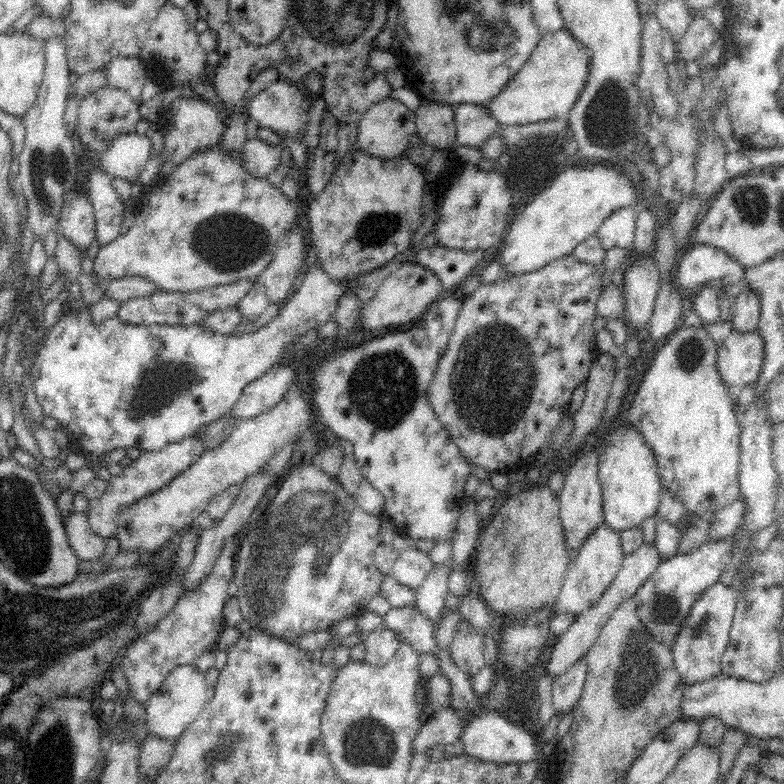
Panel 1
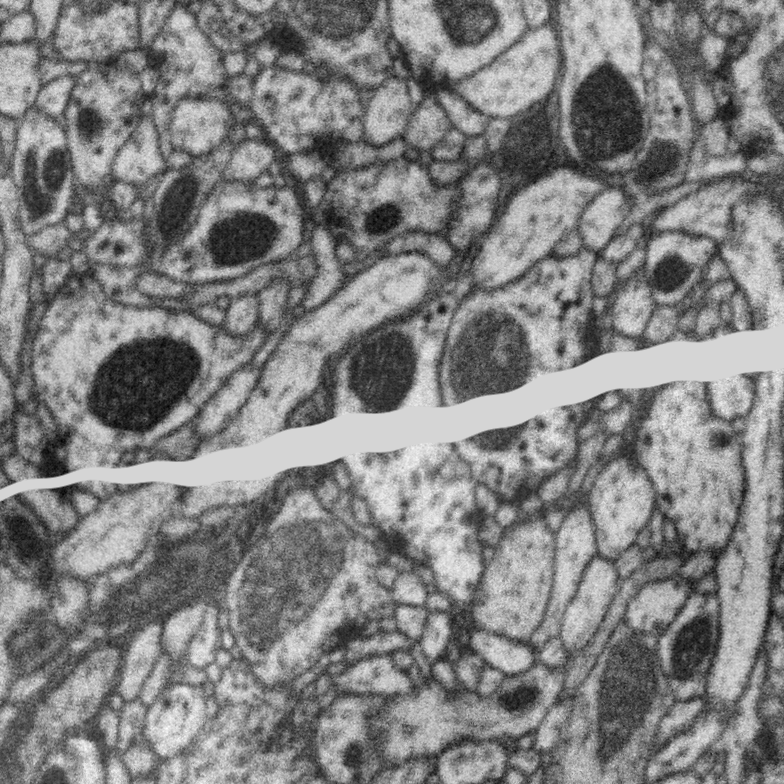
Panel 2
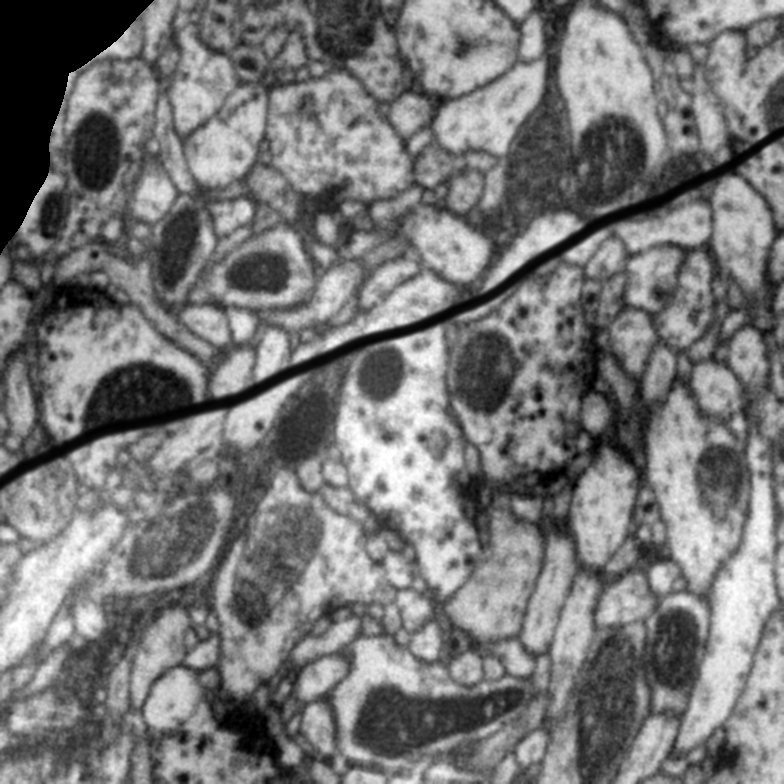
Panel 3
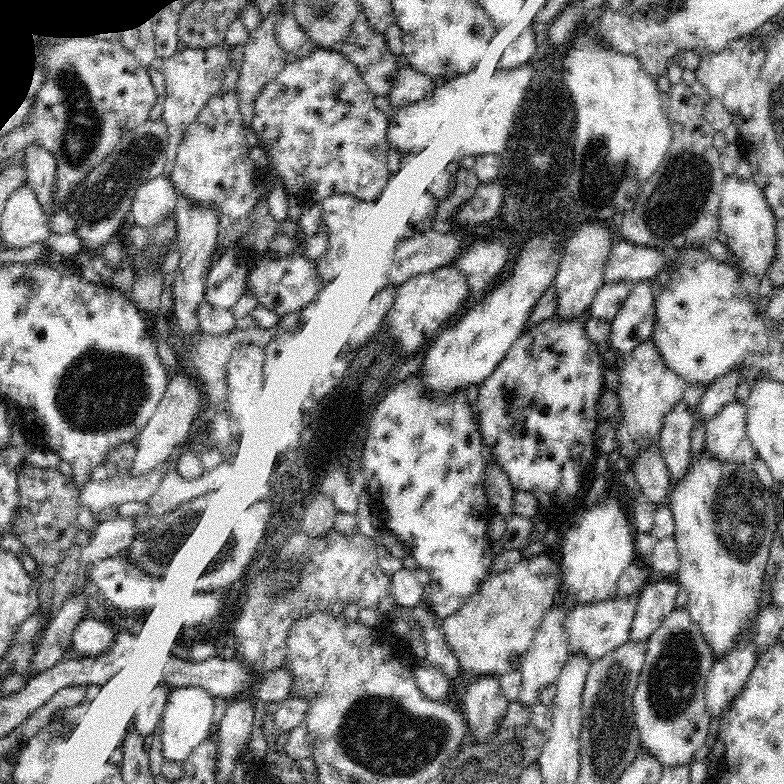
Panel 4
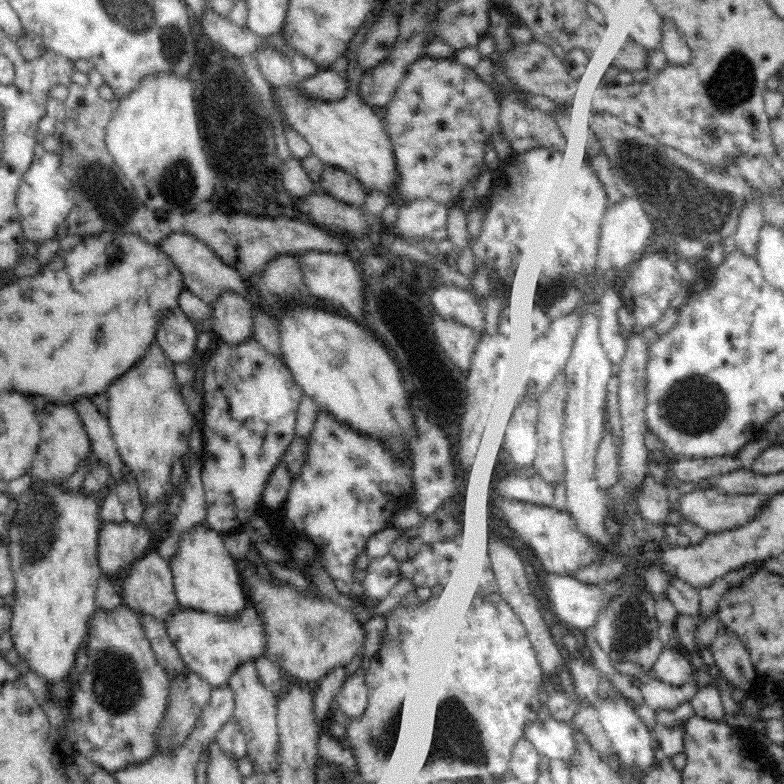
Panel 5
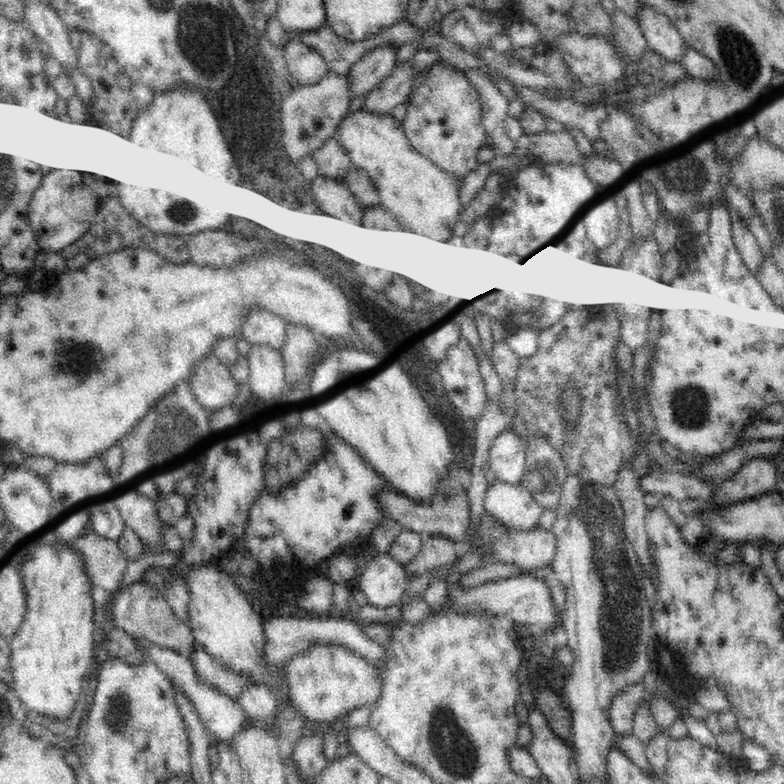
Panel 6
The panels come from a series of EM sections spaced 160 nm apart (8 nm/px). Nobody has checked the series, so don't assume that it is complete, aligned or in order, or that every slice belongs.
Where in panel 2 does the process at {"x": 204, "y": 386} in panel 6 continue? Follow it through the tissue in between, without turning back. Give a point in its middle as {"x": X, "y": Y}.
{"x": 673, "y": 263}

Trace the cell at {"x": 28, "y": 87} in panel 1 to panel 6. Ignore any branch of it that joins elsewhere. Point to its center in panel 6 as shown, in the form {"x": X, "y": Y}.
{"x": 783, "y": 112}

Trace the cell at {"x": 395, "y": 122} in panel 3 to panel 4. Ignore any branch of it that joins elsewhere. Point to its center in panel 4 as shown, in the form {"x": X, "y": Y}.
{"x": 412, "y": 86}

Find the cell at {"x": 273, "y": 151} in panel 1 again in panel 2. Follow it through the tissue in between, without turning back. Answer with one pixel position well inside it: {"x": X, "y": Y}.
{"x": 249, "y": 160}

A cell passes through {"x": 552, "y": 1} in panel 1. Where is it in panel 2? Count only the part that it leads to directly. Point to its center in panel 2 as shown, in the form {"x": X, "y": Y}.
{"x": 534, "y": 2}

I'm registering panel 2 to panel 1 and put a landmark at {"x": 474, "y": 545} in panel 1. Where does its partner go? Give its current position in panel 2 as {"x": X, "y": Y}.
{"x": 476, "y": 557}

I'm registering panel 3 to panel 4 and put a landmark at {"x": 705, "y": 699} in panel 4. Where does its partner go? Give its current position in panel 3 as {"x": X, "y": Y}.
{"x": 696, "y": 692}

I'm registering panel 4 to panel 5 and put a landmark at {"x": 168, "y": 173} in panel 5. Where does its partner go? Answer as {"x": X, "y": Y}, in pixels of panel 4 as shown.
{"x": 613, "y": 181}

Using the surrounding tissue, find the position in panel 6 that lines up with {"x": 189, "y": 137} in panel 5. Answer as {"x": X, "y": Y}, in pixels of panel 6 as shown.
{"x": 211, "y": 128}

